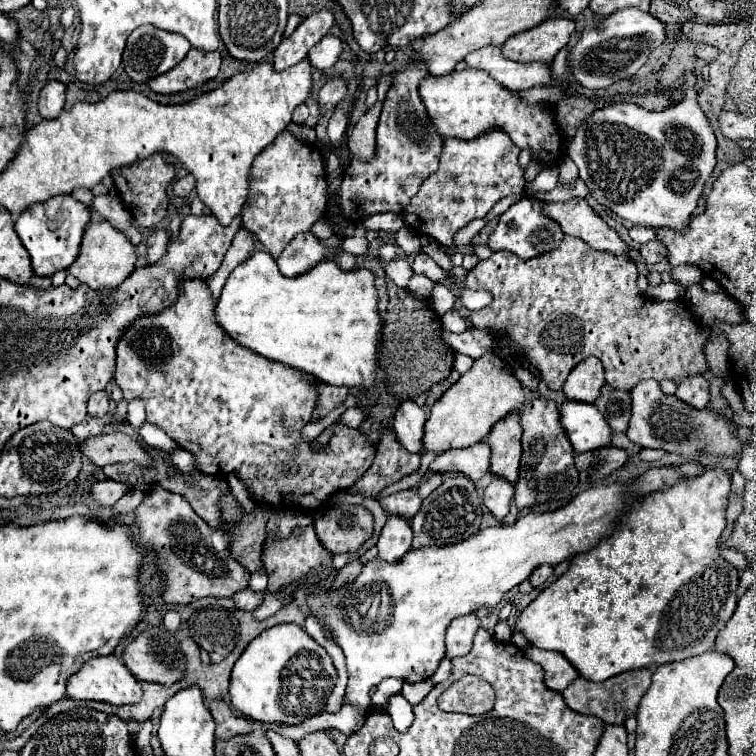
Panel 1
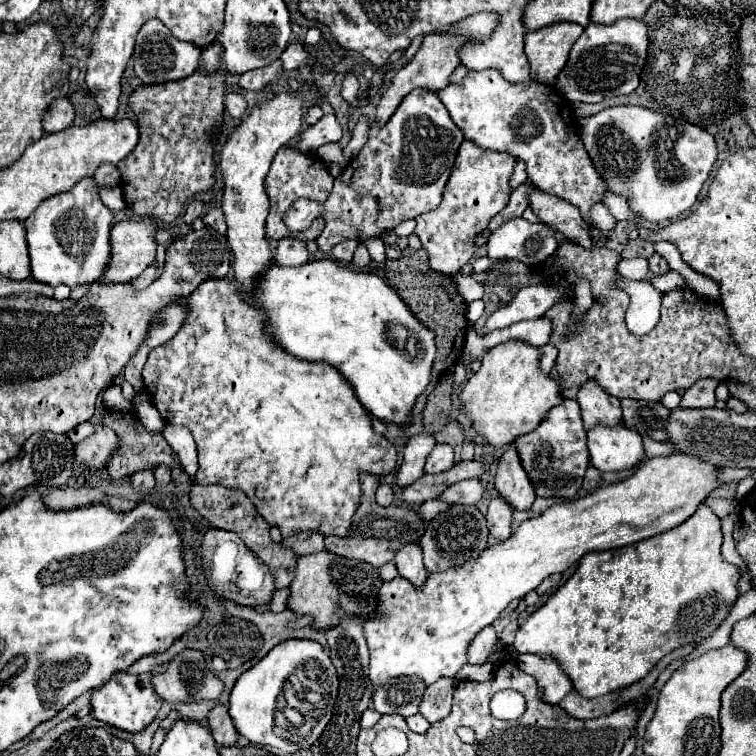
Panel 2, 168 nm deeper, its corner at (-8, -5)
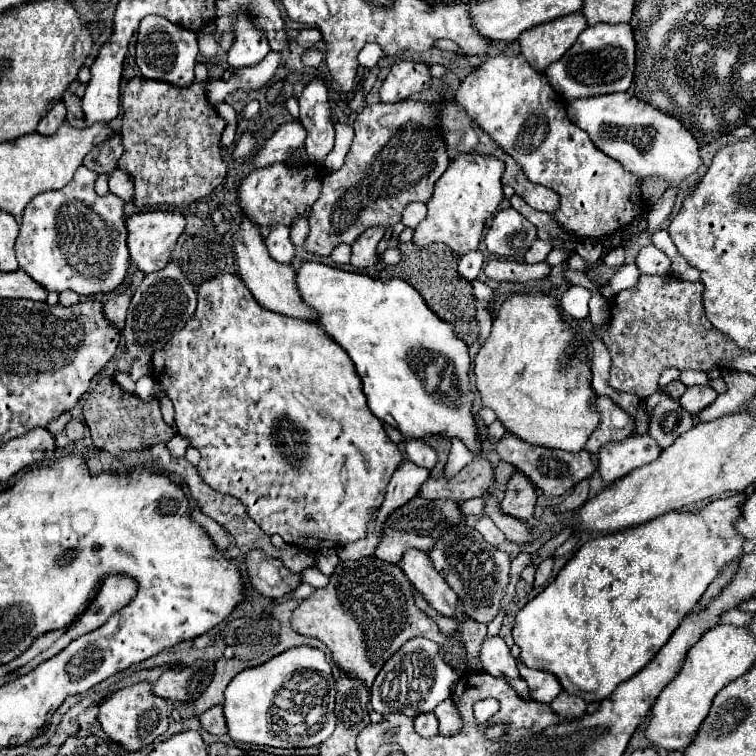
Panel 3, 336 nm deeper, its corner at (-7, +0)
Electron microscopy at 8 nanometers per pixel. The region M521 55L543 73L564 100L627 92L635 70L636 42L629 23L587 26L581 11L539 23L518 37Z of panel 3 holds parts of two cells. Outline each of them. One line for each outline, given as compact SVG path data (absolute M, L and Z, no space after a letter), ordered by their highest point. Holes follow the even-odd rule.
M581 11L539 23L518 37L521 55L526 57L526 62L533 69L543 73L546 66L564 56L586 27Z
M629 23L587 26L574 45L543 71L546 80L564 100L627 92L635 70L636 42Z

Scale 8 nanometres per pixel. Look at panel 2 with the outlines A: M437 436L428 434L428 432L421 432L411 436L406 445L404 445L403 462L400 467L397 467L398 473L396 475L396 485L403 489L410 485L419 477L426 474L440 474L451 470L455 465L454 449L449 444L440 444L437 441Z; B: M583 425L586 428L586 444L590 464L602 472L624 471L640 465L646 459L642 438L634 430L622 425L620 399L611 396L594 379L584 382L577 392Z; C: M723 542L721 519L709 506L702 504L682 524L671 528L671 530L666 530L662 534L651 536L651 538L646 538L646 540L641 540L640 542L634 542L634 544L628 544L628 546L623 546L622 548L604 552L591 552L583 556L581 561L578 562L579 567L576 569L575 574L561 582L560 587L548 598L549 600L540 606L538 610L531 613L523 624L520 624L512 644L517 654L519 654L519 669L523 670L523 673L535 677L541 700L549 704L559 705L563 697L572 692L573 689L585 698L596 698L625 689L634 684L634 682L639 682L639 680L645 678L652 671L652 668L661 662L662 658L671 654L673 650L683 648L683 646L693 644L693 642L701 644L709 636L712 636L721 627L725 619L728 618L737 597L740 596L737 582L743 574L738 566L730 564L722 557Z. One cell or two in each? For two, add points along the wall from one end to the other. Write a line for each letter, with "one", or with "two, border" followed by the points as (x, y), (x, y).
A: two, border (438, 443), (426, 458), (423, 467), (424, 472)
B: two, border (621, 423), (615, 425), (596, 424), (586, 430)
C: two, border (519, 655), (535, 653), (539, 656), (554, 658), (568, 676), (574, 688)

